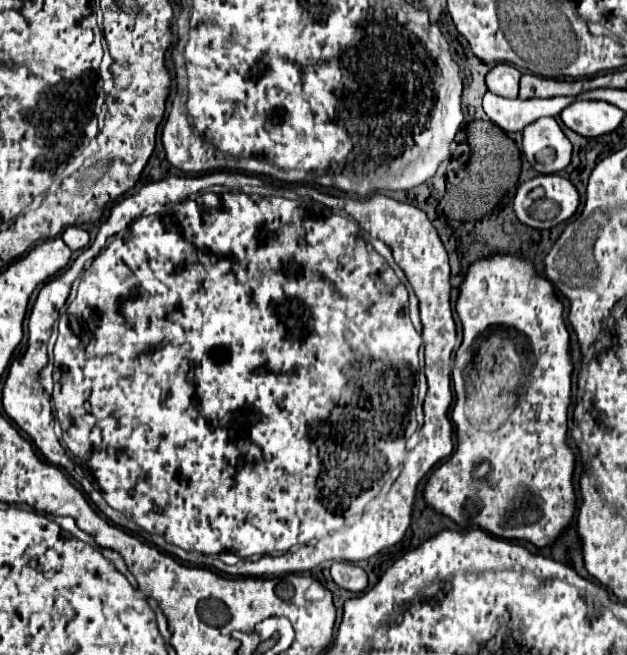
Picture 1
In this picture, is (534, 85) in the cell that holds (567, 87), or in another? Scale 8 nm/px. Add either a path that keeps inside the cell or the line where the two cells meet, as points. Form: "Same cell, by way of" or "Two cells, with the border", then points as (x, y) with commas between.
Same cell, by way of (551, 87)

